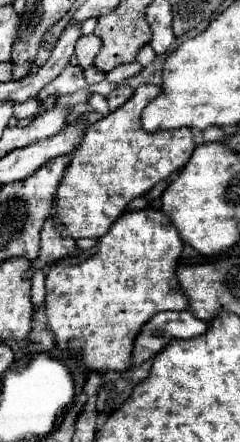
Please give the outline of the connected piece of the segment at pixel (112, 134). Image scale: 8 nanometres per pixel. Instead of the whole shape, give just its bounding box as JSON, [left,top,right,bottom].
[53,85,195,237]

